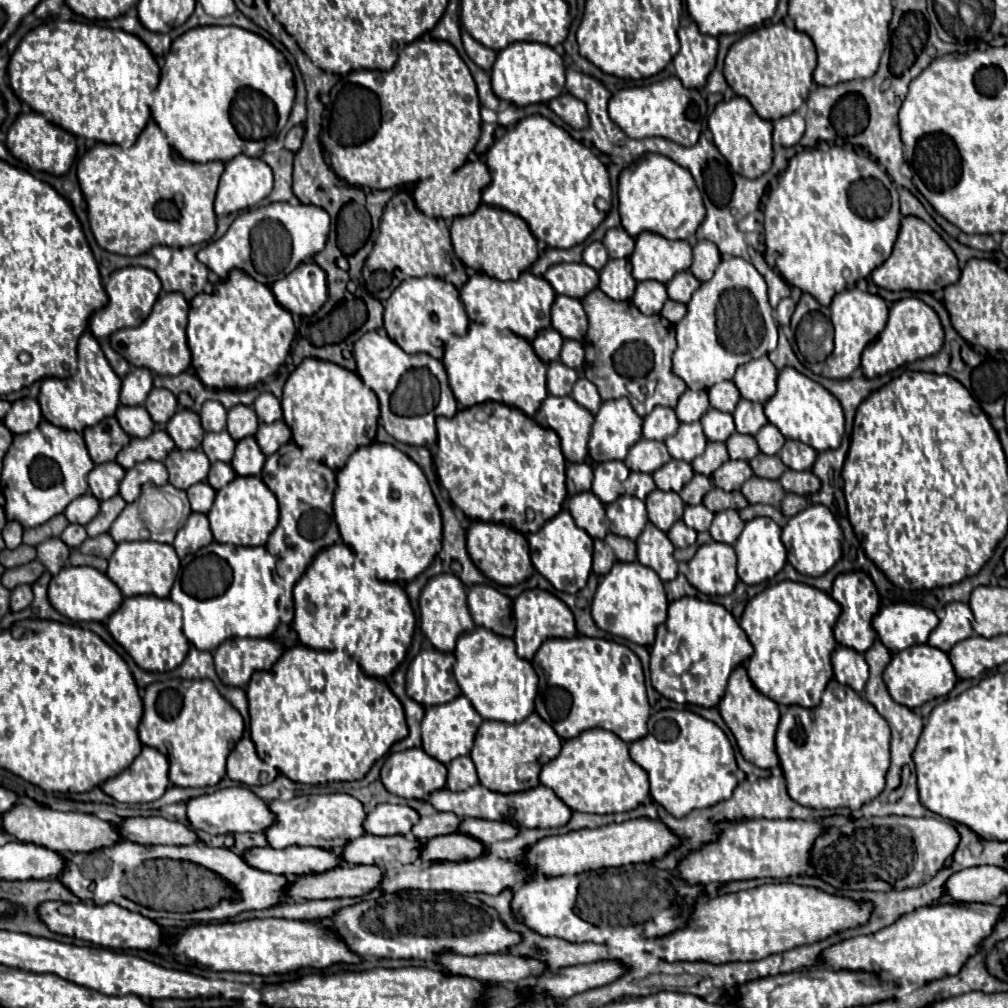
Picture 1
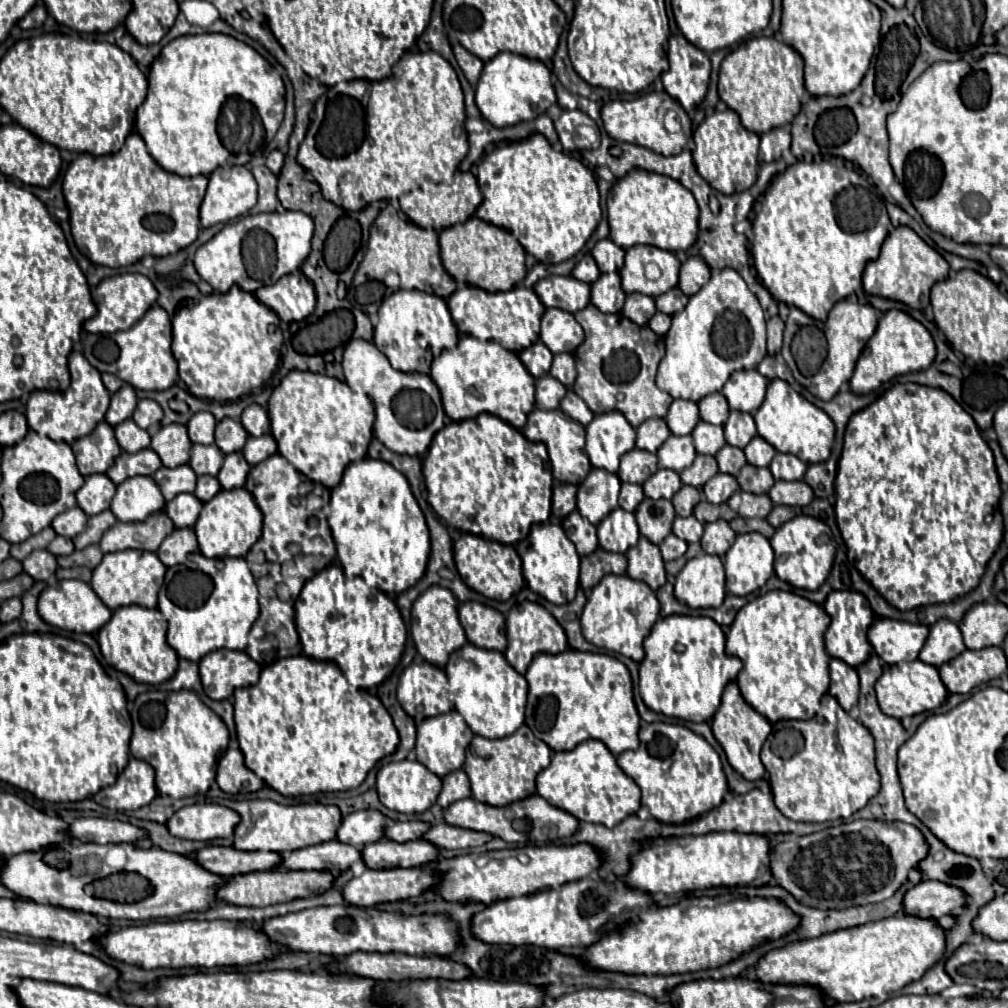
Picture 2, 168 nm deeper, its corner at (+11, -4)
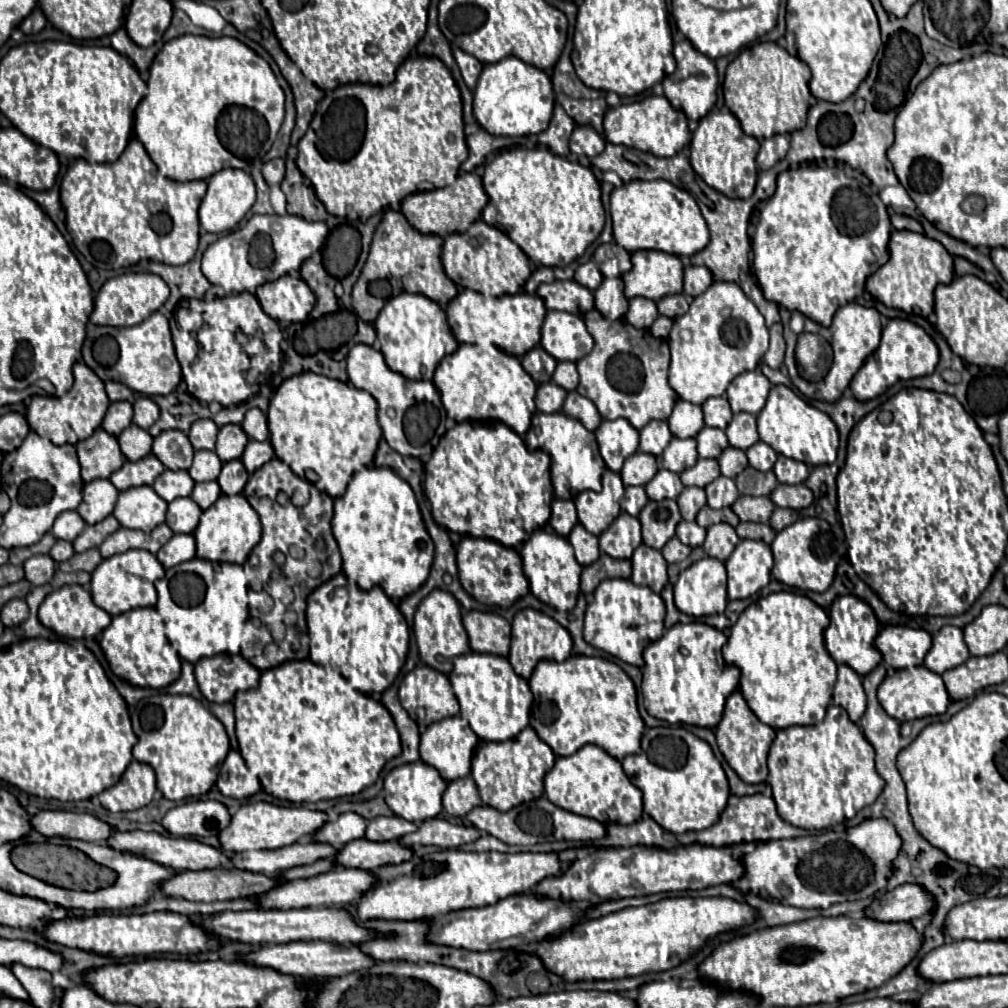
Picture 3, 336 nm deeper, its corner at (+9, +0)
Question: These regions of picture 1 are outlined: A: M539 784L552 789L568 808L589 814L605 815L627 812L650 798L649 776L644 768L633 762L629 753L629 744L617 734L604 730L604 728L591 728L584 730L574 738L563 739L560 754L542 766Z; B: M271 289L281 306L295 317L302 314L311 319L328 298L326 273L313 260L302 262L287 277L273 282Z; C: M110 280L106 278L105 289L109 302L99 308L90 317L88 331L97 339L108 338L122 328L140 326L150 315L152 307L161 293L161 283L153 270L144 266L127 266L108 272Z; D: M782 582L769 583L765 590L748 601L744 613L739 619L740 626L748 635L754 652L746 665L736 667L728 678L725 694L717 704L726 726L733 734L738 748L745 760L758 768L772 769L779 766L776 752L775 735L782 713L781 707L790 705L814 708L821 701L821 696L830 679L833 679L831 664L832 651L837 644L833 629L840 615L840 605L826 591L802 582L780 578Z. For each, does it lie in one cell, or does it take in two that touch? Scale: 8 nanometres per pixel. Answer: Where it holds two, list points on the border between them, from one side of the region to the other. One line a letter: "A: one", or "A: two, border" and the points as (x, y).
A: one
B: one
C: one
D: two, border (746, 665), (746, 673), (751, 683), (759, 691), (773, 699), (780, 707)

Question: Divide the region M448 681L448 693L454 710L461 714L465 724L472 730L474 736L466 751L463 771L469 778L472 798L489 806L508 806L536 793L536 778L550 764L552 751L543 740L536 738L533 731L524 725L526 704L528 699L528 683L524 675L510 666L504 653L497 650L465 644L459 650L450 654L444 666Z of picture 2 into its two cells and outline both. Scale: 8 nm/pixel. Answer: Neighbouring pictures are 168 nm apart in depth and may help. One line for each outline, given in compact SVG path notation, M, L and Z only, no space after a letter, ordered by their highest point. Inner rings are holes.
M467 643L450 654L444 671L454 710L461 714L474 735L489 739L506 738L524 725L528 683L524 675L510 666L504 653Z
M527 725L506 738L489 739L474 735L466 751L463 771L469 778L472 798L489 806L508 806L536 793L536 778L550 764L552 751L536 738Z

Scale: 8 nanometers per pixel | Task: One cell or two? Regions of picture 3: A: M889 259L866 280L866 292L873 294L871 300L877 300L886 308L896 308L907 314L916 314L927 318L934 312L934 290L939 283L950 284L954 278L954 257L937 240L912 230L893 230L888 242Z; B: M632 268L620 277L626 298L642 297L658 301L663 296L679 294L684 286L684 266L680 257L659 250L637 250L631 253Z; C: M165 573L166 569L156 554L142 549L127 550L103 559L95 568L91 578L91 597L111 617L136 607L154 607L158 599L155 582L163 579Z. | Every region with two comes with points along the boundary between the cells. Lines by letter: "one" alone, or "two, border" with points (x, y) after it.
A: one
B: one
C: one

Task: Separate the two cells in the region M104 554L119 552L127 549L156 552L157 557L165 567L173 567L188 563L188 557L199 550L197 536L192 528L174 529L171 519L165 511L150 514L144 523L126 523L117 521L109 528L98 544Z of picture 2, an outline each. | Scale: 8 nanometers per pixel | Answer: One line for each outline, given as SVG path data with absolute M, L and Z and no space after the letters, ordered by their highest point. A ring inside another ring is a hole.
M158 511L150 514L144 523L117 521L103 534L98 546L104 554L127 549L156 552L164 538L173 532L171 519L165 511Z
M192 528L174 529L156 550L165 567L188 563L188 557L199 550L197 536Z

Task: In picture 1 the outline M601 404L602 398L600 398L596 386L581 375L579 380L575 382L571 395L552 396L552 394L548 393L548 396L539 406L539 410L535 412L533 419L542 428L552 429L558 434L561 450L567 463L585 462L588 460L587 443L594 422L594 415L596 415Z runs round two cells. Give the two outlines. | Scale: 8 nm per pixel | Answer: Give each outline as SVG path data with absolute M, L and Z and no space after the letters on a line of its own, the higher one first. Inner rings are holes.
M582 375L579 377L579 380L575 382L571 397L574 398L580 406L584 406L586 410L590 410L592 415L596 415L597 410L602 404L602 398L600 398L600 393L598 389L596 389L596 386Z
M571 395L548 396L533 417L544 429L552 429L558 437L567 463L588 460L588 439L594 415L580 406Z

